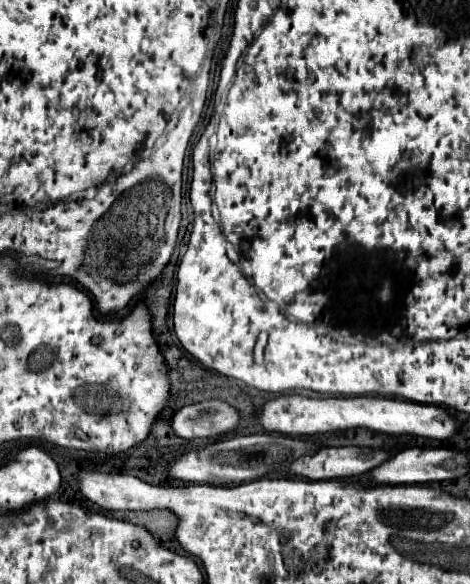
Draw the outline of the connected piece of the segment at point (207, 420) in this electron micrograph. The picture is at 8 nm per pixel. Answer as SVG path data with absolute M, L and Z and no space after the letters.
M203 401L179 409L171 419L173 435L181 439L215 437L233 429L239 421L237 409L223 401Z

